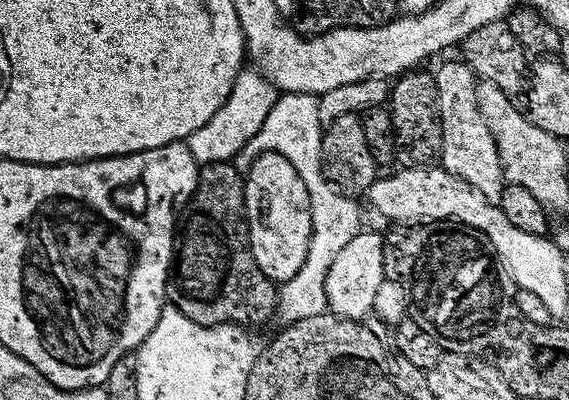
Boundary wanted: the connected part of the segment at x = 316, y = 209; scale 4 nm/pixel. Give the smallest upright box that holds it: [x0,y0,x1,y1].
[243,92,362,326]

